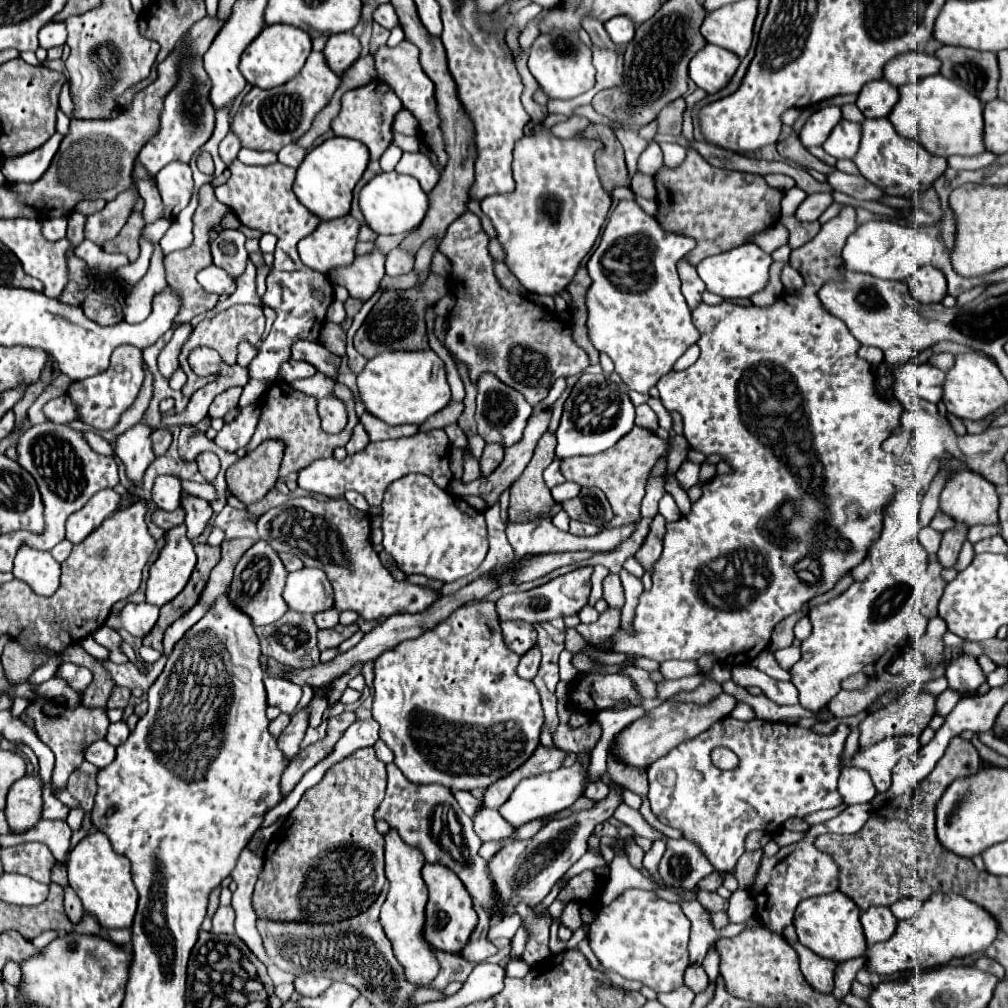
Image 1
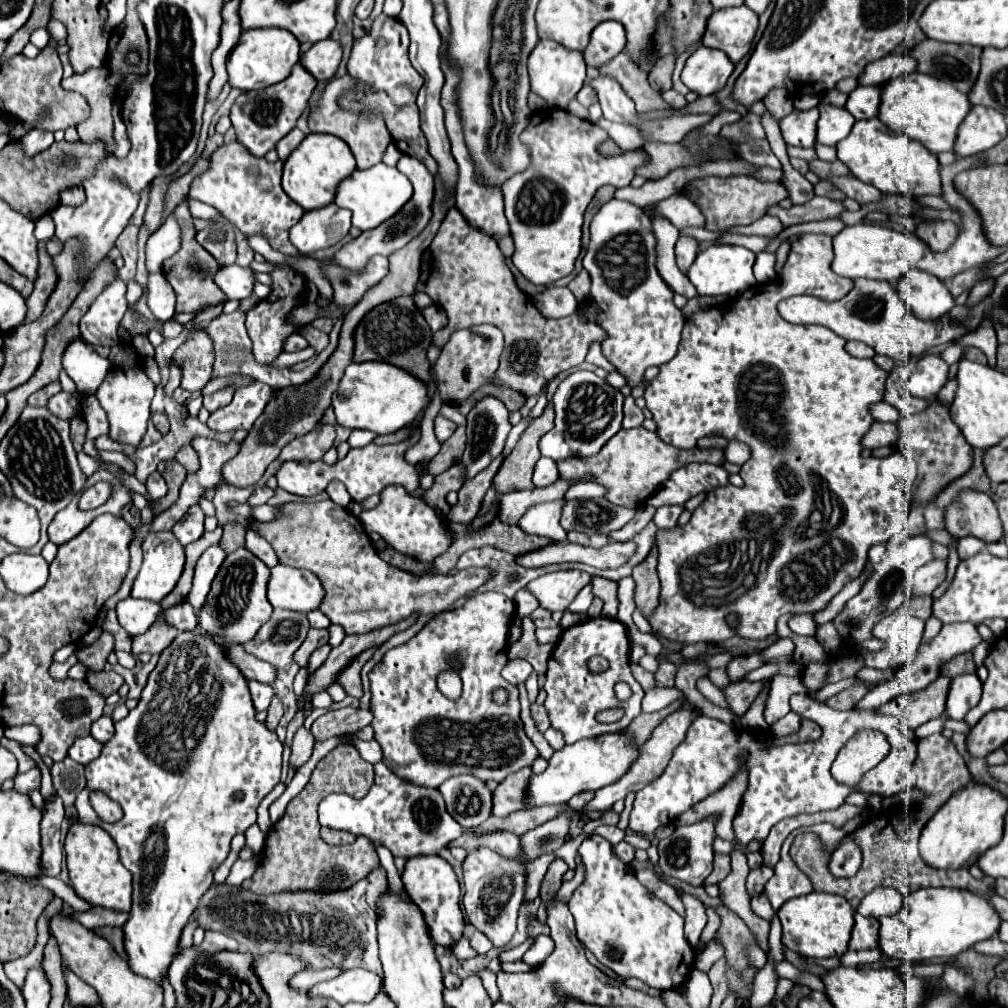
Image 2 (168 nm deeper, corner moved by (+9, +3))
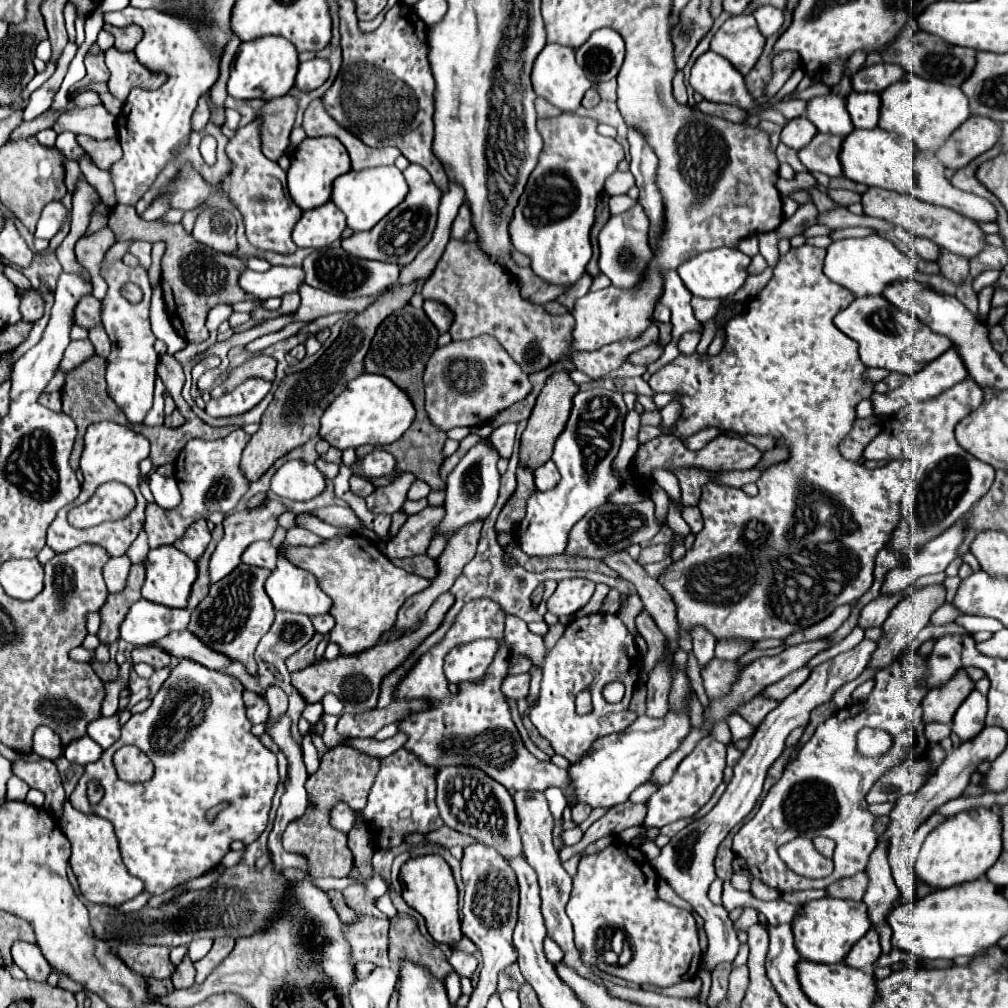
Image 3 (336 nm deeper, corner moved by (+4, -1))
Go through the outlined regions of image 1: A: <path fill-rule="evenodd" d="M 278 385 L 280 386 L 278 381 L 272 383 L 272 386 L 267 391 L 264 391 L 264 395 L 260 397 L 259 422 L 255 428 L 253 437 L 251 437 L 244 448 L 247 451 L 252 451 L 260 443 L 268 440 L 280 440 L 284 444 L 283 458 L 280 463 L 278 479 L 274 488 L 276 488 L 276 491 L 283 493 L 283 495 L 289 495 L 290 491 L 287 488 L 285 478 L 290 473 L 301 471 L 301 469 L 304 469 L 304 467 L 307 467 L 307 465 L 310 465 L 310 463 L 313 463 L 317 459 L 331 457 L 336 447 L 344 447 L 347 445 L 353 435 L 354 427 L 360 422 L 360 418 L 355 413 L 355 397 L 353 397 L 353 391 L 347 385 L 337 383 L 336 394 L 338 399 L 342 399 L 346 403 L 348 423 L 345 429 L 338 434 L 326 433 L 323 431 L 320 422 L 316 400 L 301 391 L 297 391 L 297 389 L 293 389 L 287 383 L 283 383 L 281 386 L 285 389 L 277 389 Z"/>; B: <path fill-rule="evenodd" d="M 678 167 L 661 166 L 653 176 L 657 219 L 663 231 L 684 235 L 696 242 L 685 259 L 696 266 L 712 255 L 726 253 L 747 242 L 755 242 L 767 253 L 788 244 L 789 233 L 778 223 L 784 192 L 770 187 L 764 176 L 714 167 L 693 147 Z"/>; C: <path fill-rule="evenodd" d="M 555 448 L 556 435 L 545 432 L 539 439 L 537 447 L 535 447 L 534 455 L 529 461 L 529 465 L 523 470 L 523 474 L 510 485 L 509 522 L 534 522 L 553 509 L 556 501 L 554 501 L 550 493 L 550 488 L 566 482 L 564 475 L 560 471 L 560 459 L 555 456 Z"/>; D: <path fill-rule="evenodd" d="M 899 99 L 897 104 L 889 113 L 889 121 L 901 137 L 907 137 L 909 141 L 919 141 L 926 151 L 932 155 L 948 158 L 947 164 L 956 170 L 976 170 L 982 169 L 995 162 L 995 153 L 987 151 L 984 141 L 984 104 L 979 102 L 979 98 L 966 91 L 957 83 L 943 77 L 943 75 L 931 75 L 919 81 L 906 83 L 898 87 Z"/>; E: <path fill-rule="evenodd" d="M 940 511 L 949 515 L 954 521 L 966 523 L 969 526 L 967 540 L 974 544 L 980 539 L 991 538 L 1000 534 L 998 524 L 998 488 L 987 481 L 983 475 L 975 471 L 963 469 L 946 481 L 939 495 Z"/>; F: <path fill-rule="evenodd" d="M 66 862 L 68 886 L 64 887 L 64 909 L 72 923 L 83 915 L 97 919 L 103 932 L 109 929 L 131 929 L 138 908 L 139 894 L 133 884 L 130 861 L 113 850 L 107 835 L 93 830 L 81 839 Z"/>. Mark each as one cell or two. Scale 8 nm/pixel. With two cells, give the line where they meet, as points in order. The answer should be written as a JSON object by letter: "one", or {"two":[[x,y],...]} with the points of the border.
{"A":"one","B":{"two":[[777,223],[759,232],[752,241]]},"C":{"two":[[556,458],[542,472],[544,482],[550,487]]},"D":{"two":[[987,151],[971,155],[951,155],[948,158]]},"E":{"two":[[997,524],[974,524],[969,528]]},"F":{"two":[[68,886],[80,900],[81,906],[86,913]]}}

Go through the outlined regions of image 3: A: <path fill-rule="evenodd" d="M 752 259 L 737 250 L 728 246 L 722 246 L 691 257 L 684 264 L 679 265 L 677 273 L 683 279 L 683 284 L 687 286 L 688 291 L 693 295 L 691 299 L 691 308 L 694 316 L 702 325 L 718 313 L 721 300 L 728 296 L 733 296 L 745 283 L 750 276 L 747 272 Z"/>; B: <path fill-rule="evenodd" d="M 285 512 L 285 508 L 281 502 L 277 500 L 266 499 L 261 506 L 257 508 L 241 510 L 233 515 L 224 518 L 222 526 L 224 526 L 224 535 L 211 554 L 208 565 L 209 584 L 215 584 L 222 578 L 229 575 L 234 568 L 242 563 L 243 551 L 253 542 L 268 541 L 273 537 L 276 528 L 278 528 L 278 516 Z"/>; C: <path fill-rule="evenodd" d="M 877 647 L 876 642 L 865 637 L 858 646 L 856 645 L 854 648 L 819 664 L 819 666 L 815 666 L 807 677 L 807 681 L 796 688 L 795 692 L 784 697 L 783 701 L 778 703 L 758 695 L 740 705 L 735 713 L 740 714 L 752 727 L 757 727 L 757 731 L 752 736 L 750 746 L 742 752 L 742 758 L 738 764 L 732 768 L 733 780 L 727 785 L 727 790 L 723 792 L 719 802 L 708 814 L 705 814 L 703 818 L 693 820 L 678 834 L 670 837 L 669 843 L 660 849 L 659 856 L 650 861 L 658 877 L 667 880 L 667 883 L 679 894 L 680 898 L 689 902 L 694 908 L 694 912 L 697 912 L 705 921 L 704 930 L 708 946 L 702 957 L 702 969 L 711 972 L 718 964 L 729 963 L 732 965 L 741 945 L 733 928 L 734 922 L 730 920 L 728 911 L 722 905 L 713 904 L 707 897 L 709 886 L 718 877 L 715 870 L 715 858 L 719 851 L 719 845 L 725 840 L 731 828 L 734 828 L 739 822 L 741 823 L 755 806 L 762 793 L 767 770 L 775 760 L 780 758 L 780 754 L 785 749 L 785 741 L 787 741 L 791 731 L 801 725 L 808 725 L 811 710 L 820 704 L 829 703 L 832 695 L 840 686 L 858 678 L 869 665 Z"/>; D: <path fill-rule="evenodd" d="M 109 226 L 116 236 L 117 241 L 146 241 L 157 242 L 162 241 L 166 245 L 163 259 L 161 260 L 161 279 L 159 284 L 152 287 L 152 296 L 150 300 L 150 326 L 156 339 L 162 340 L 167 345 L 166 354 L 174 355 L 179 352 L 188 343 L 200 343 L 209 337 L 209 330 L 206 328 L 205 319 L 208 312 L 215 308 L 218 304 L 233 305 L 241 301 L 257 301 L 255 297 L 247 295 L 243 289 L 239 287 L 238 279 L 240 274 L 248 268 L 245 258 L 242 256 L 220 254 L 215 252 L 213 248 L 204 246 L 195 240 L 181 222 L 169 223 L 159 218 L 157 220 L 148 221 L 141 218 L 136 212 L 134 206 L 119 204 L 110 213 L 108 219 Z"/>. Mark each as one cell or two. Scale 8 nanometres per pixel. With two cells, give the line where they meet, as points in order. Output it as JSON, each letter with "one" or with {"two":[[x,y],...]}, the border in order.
{"A":{"two":[[693,296],[715,297],[720,300]]},"B":"one","C":{"two":[[778,703],[761,721],[758,727]]},"D":{"two":[[160,283],[167,318],[175,331],[188,342]]}}

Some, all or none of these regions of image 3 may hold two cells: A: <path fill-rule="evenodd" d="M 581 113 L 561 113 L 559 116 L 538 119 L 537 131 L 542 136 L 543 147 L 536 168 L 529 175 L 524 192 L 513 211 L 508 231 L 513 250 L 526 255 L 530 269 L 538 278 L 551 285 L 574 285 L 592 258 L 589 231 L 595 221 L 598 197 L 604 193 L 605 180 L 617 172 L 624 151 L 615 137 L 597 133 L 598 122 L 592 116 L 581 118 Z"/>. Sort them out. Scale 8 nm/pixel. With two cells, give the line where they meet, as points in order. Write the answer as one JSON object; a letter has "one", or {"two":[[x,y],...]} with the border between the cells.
{"A":"one"}

